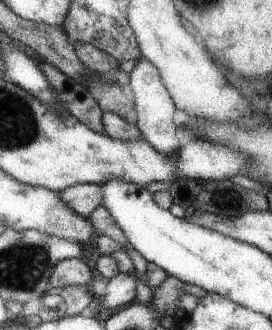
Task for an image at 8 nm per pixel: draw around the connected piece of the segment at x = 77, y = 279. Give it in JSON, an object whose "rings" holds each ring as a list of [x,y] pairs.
{"rings":[[[67,258],[57,262],[51,268],[48,280],[49,287],[65,287],[67,285],[83,286],[85,290],[92,290],[91,272],[85,261],[78,258]]]}

